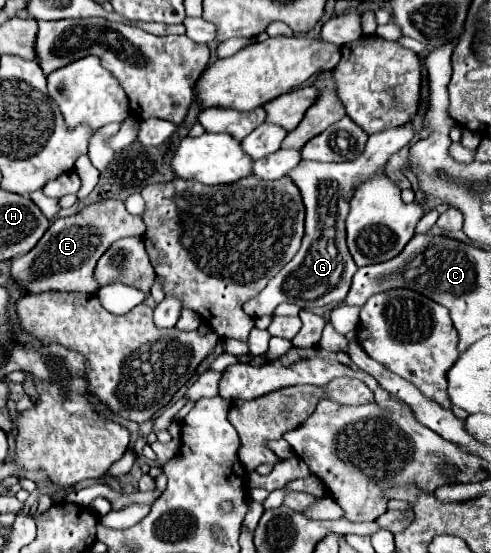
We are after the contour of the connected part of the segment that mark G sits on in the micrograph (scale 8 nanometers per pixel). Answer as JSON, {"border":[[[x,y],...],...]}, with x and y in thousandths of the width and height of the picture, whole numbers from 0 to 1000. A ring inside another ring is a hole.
{"border":[[[823,226],[815,233],[790,233],[766,244],[754,244],[741,277],[709,295],[644,295],[615,291],[587,320],[607,335],[619,371],[623,371],[623,425],[615,432],[615,447],[603,465],[582,476],[570,494],[550,508],[550,515],[517,541],[497,552],[497,562],[509,573],[554,570],[570,548],[599,548],[615,559],[644,559],[664,552],[692,552],[713,523],[717,501],[729,483],[721,483],[721,468],[705,447],[705,392],[709,392],[709,363],[717,349],[741,331],[754,327],[786,302],[790,288],[811,277],[823,262],[843,248],[839,226]]]}

